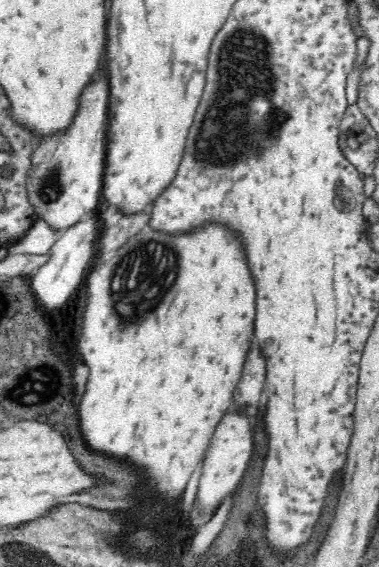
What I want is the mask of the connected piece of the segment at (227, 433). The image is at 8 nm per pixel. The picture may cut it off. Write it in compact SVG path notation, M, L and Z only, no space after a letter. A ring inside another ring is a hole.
M231 409L220 420L220 424L218 424L215 432L216 434L212 436L208 445L208 452L205 452L203 458L202 472L197 491L197 502L200 512L206 516L211 514L221 500L235 492L236 487L243 479L246 468L248 468L252 452L254 452L254 448L252 448L254 446L254 434L252 434L250 416L238 414L238 412Z

